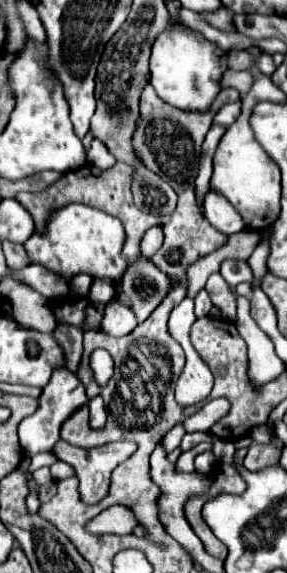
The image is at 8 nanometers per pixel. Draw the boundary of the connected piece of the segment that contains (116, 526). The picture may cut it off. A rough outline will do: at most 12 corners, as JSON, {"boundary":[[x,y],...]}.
{"boundary":[[111,506],[87,522],[91,534],[131,534],[133,512]]}

